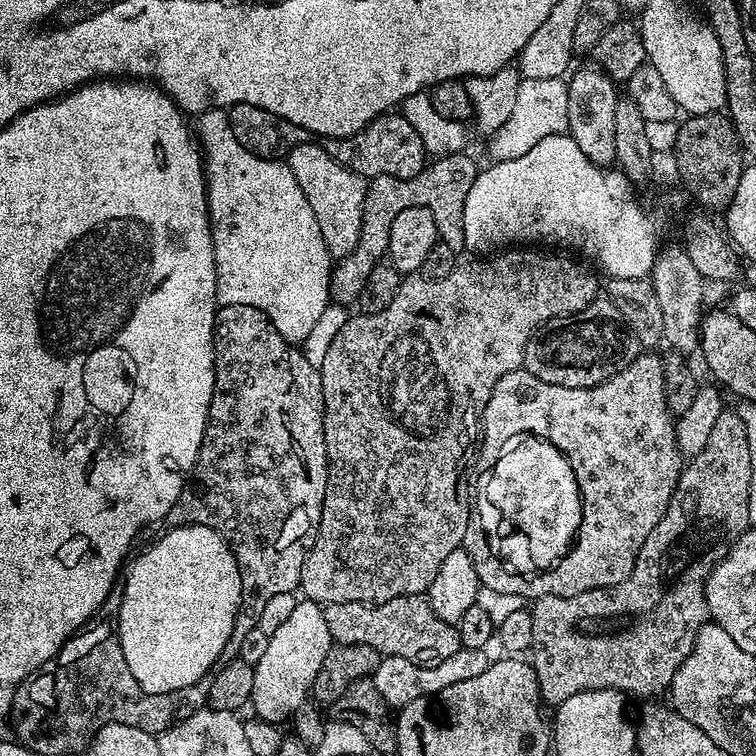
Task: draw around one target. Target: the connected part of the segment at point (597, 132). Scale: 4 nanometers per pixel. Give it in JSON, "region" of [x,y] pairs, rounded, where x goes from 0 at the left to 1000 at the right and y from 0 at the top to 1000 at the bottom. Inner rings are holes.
{"region":[[[792,89],[763,93],[755,97],[758,101],[750,107],[750,176],[775,209],[794,221],[803,221],[815,210],[813,157],[820,131],[819,123],[815,124],[816,112]]]}

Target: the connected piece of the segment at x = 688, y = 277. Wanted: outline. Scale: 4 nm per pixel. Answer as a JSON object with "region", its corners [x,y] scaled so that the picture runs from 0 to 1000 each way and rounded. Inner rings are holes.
{"region":[[[898,321],[880,327],[872,335],[860,361],[865,378],[865,389],[870,389],[870,401],[876,405],[876,431],[878,450],[885,462],[901,468],[919,467],[926,458],[926,429],[931,423],[931,380],[934,372],[918,347],[913,347],[913,336]],[[880,332],[880,333],[878,333]]]}

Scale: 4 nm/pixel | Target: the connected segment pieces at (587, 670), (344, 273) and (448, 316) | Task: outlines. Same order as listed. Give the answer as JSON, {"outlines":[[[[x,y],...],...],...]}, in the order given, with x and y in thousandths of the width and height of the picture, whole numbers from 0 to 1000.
{"outlines":[[[[959,542],[950,558],[944,558],[944,570],[929,601],[906,612],[897,643],[886,659],[886,669],[881,669],[881,680],[876,680],[870,696],[860,701],[860,712],[849,717],[849,728],[839,743],[833,765],[806,778],[775,780],[775,786],[759,786],[754,791],[720,788],[702,800],[706,844],[701,873],[709,886],[714,925],[721,933],[734,934],[759,918],[780,913],[811,910],[832,922],[873,923],[877,915],[880,919],[888,911],[897,881],[902,881],[913,860],[918,860],[923,833],[939,820],[931,790],[934,770],[947,753],[947,745],[992,697],[993,626],[987,563],[978,544]]],[[[618,200],[597,201],[593,206],[583,206],[562,216],[561,224],[542,235],[521,235],[520,233],[493,233],[487,238],[484,251],[484,267],[479,278],[479,310],[474,310],[474,325],[463,331],[451,344],[443,345],[437,378],[434,380],[438,396],[450,402],[470,403],[479,389],[479,378],[484,378],[484,368],[489,368],[489,357],[495,357],[497,349],[504,348],[512,340],[513,321],[516,320],[516,294],[532,283],[538,275],[562,275],[574,283],[577,295],[577,311],[598,333],[615,332],[616,304],[611,302],[612,283],[616,278],[616,257],[622,257],[622,246],[627,246],[632,218],[619,208]]],[[[667,331],[649,341],[624,341],[620,349],[608,349],[599,360],[593,360],[589,365],[577,365],[573,370],[561,365],[562,362],[536,364],[526,378],[526,389],[521,389],[521,396],[517,397],[516,405],[511,405],[511,410],[500,410],[500,415],[470,415],[471,418],[463,419],[446,437],[444,446],[435,452],[429,472],[421,476],[429,517],[429,583],[434,597],[434,642],[418,716],[407,729],[407,737],[402,739],[397,761],[396,782],[402,783],[401,787],[406,792],[427,802],[442,796],[504,799],[516,796],[516,791],[554,788],[565,784],[585,743],[590,743],[594,733],[601,733],[601,728],[611,724],[614,708],[622,697],[623,688],[619,687],[626,687],[627,683],[626,668],[620,664],[619,624],[614,618],[619,614],[619,597],[623,593],[626,597],[631,586],[638,546],[643,532],[648,532],[648,521],[653,521],[659,500],[690,485],[696,452],[701,452],[705,439],[714,438],[722,426],[733,421],[758,418],[775,410],[780,399],[791,396],[790,361],[782,353],[771,354],[766,343],[755,344],[751,340],[755,337],[742,336],[735,331],[677,332],[683,331]]]]}

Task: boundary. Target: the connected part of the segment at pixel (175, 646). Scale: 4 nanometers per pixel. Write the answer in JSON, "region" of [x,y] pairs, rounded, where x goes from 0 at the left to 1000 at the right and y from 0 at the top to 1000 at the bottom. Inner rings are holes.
{"region":[[[242,693],[233,698],[221,700],[218,705],[212,714],[206,716],[176,743],[171,754],[168,750],[164,762],[167,770],[156,807],[156,828],[153,827],[153,840],[161,854],[168,884],[177,893],[185,910],[193,913],[194,917],[225,917],[230,913],[245,911],[246,907],[255,906],[262,898],[274,893],[276,886],[290,874],[294,857],[308,836],[308,825],[319,799],[319,759],[315,754],[313,741],[300,717],[286,702],[279,701],[275,696]]]}

